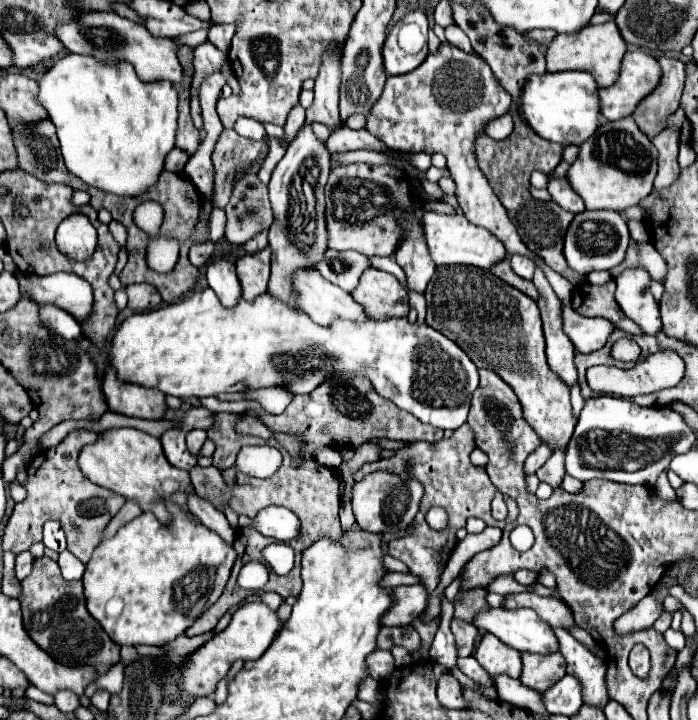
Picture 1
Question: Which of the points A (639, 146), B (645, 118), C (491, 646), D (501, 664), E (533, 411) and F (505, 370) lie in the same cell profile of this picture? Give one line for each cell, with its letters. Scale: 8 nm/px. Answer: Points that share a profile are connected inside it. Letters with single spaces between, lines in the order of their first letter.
A
B
C D
E F

